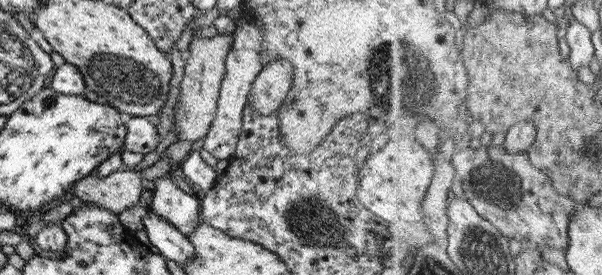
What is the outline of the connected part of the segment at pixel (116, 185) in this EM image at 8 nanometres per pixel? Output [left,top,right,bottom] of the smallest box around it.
[68,169,142,215]

